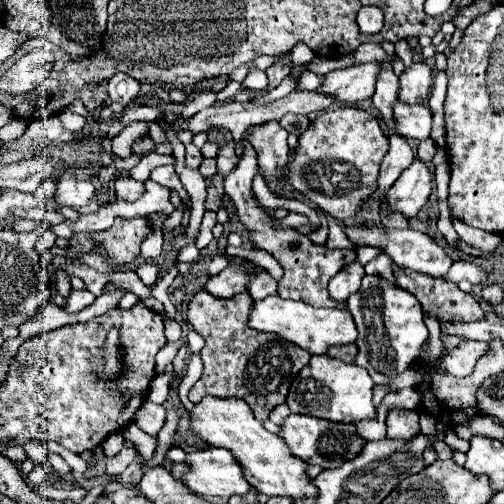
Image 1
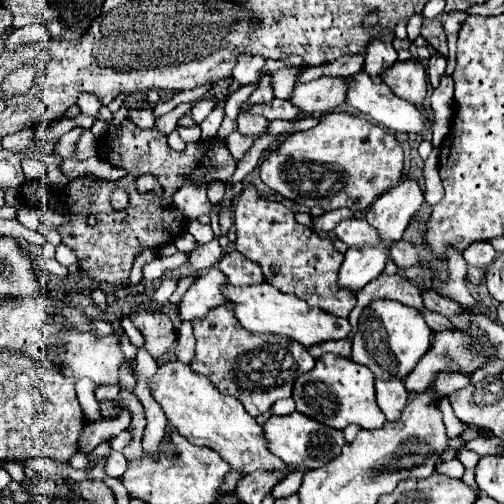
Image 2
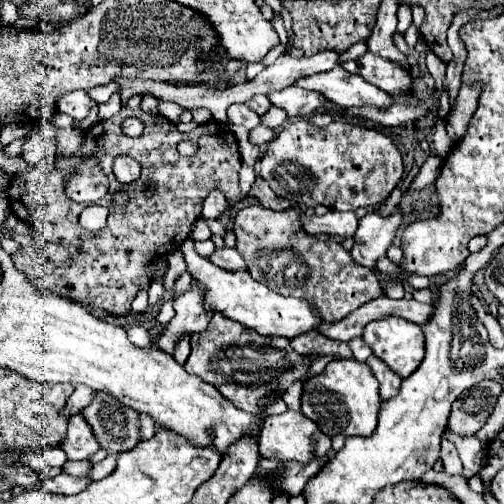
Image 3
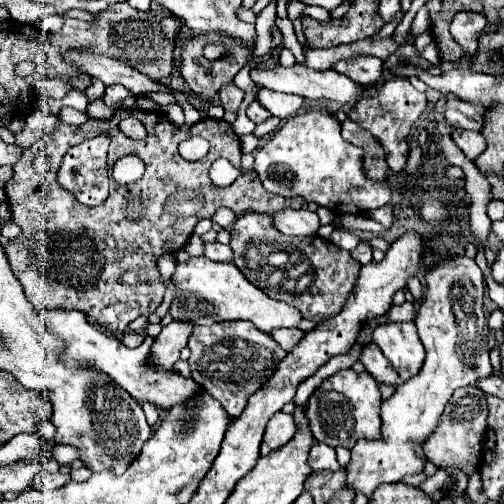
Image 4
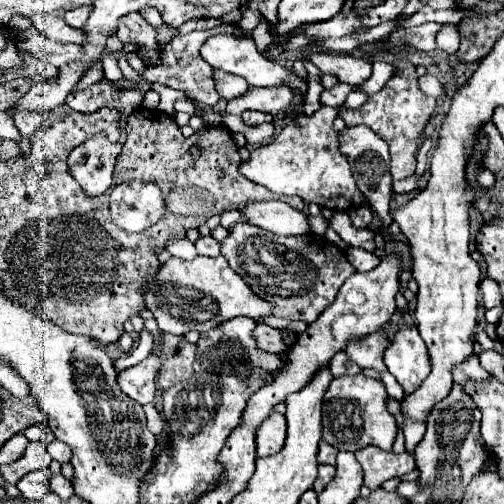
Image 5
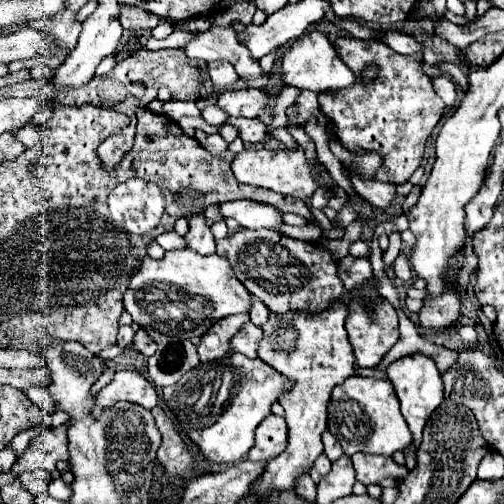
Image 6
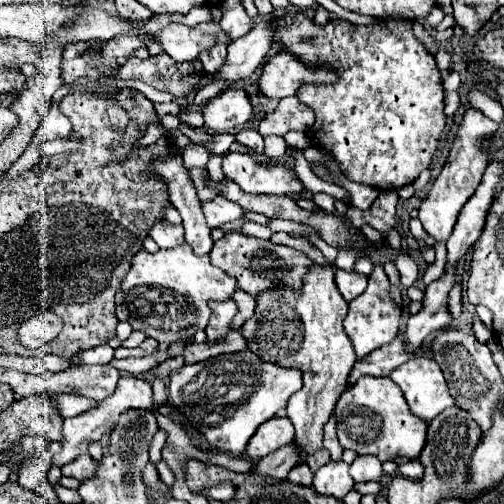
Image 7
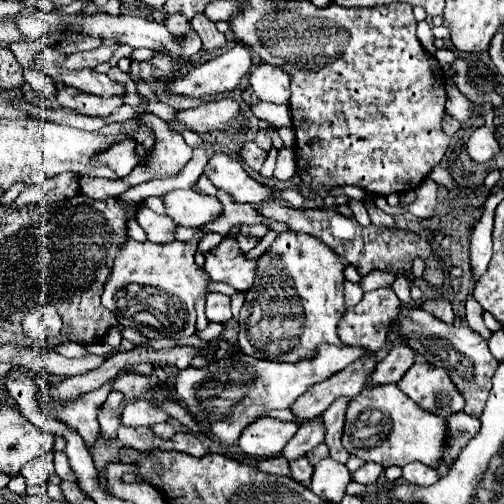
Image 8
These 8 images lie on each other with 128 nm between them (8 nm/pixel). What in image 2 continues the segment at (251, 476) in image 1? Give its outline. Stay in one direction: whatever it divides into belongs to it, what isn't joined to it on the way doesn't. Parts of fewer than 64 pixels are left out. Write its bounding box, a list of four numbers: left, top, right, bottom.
[150,362,288,476]

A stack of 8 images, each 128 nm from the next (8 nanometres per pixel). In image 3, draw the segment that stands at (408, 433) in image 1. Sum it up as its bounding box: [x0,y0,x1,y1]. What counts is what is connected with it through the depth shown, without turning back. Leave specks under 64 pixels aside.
[366,356,402,400]

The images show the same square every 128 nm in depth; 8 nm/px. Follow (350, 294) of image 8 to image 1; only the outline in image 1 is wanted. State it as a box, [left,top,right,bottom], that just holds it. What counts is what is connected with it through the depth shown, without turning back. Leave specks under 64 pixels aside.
[328,158,432,302]

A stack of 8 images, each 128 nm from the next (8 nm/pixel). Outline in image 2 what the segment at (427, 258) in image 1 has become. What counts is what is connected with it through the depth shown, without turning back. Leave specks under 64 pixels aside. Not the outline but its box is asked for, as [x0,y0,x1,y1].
[334,218,420,270]

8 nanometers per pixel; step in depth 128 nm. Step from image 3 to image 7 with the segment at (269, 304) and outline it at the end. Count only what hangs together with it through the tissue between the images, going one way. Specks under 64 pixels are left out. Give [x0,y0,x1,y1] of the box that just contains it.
[116,244,238,344]

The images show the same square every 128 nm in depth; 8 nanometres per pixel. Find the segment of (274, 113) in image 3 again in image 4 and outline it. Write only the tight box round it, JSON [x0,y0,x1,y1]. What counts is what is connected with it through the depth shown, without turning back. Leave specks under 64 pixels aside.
[254,116,280,136]

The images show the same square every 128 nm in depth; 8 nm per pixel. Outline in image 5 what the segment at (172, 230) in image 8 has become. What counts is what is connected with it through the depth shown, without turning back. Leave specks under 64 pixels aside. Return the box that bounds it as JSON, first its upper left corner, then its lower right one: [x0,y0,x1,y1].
[166,238,196,260]

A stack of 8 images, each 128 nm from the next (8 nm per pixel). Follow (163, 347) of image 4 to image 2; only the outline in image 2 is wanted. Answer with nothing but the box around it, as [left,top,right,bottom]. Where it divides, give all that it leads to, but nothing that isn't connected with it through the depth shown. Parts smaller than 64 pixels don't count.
[180,266,228,320]

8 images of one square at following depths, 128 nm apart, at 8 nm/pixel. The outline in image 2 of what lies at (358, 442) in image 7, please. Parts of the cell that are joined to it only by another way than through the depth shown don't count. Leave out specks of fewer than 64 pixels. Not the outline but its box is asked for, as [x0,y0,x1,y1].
[292,354,386,430]

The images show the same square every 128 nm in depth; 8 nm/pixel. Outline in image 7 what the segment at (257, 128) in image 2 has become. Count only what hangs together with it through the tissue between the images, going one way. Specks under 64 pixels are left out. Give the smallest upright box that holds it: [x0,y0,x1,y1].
[200,44,226,76]

